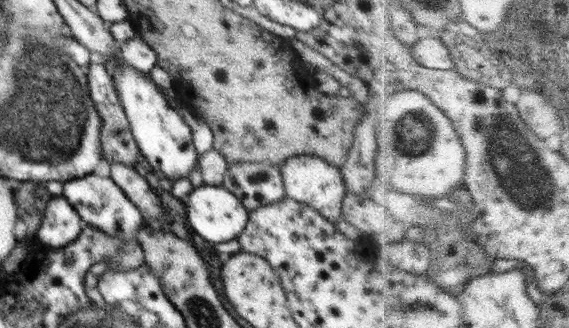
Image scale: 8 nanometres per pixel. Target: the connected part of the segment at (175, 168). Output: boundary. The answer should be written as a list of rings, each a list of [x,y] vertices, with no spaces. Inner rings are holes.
[[[120,40],[114,41],[119,57],[114,61],[111,75],[136,144],[155,172],[161,172],[163,177],[173,181],[187,178],[200,157],[193,145],[191,128],[175,108],[167,104],[164,93],[157,89],[151,79],[146,79],[143,72],[125,63],[121,55],[123,44]]]

